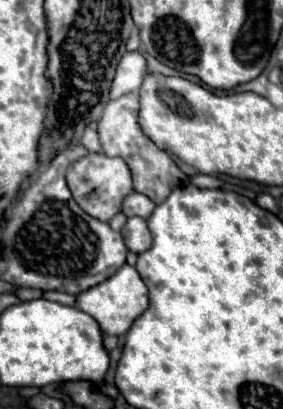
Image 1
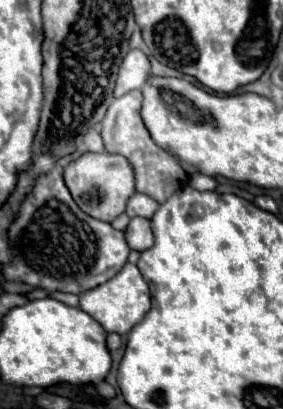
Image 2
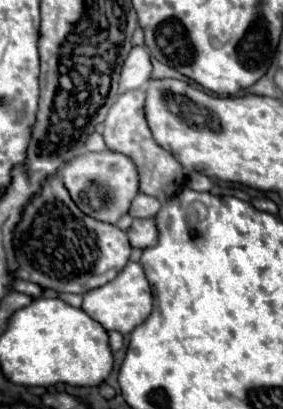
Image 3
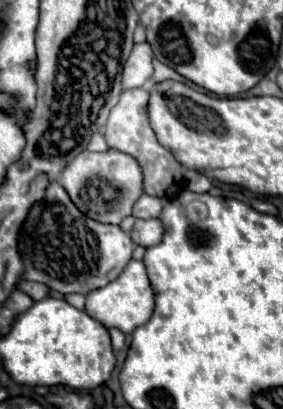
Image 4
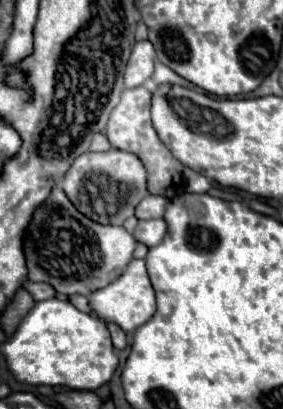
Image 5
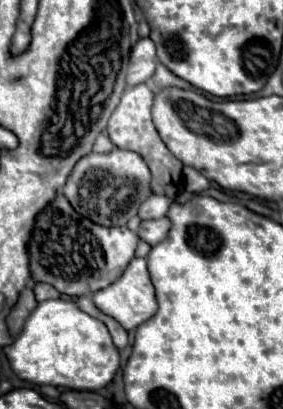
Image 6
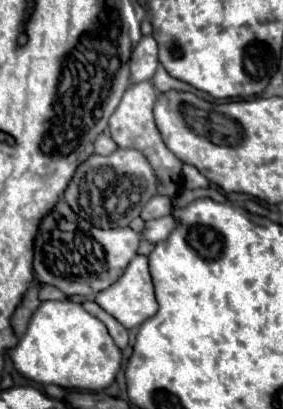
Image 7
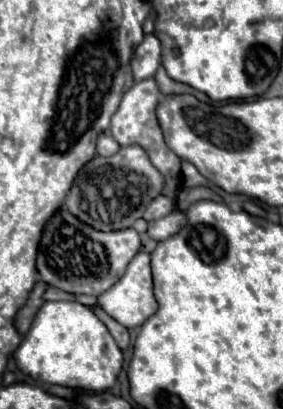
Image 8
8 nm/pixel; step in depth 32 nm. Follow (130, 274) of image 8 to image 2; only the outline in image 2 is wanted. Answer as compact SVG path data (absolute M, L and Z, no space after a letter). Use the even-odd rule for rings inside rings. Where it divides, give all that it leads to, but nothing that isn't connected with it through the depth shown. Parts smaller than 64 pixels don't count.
M124 264L124 268L108 282L84 292L80 296L78 308L90 314L106 334L128 334L136 322L144 318L144 314L150 310L150 290L146 280L142 278L136 264Z

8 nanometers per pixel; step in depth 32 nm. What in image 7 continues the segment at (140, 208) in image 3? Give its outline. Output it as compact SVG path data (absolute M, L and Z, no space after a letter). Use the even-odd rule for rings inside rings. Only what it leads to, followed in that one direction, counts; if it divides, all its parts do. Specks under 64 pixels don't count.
M152 196L152 200L148 200L148 204L144 204L144 212L140 212L140 218L144 220L154 220L160 216L168 216L172 210L172 200L168 196Z

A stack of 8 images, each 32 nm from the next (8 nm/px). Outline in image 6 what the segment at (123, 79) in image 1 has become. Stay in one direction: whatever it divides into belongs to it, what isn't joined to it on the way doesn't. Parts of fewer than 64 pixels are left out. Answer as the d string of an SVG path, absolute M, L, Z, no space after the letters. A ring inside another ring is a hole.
M150 38L138 40L136 46L132 48L132 54L130 54L126 84L128 86L144 84L148 78L152 78L154 66L156 66L156 46L154 46L154 42Z

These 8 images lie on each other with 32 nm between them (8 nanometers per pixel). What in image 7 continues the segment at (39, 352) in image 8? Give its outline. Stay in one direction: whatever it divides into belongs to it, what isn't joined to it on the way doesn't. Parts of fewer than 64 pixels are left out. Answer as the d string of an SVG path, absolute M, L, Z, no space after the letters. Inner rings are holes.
M48 300L32 314L24 336L8 350L14 368L38 384L56 384L70 390L104 390L120 370L120 350L106 326L70 300Z

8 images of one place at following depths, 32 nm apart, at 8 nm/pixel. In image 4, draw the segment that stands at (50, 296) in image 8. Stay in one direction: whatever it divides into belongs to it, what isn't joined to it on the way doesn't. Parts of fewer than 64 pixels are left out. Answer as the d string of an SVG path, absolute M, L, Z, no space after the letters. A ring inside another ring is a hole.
M18 280L16 288L18 288L18 290L22 290L22 292L26 292L26 294L28 294L32 300L42 300L42 298L46 298L46 296L48 296L48 286L38 284L38 282Z

